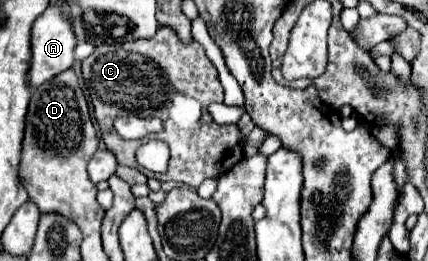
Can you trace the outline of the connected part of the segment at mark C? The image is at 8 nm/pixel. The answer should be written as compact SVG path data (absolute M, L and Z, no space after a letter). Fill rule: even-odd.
M169 25L159 27L157 35L151 39L139 39L139 41L113 41L113 43L103 43L99 45L93 55L83 59L83 77L91 93L91 103L95 107L95 117L101 127L105 145L109 151L115 153L119 165L135 167L141 169L135 161L135 149L143 145L149 139L161 139L167 141L171 149L171 159L169 159L169 171L165 175L157 175L151 171L141 169L147 177L155 177L159 181L177 181L185 183L193 189L197 189L205 179L219 179L219 175L229 173L239 161L243 161L243 145L245 145L245 135L239 131L237 125L217 125L207 107L209 103L221 103L223 101L223 87L217 79L217 69L213 63L207 59L205 51L197 41L183 43L179 41L179 35L175 29L169 29ZM117 115L141 115L141 117L159 117L163 121L163 131L161 133L151 133L143 139L123 139L117 135L113 129L113 121Z

